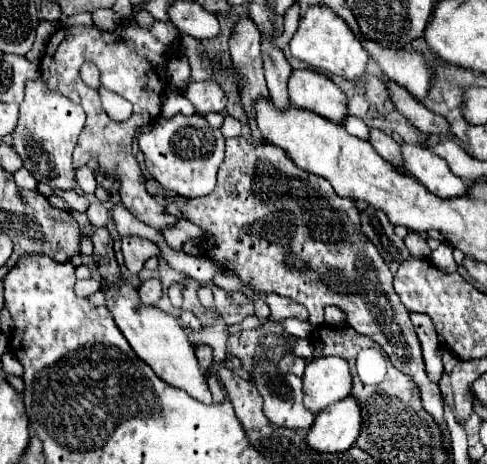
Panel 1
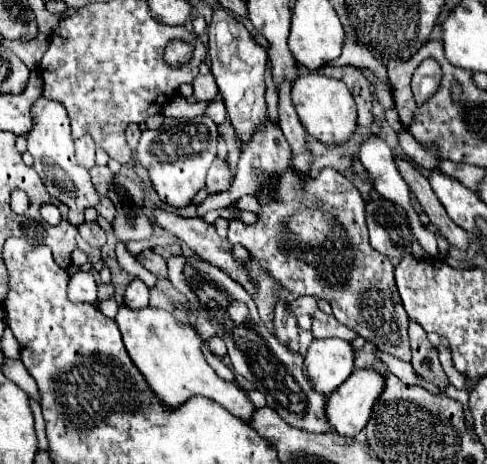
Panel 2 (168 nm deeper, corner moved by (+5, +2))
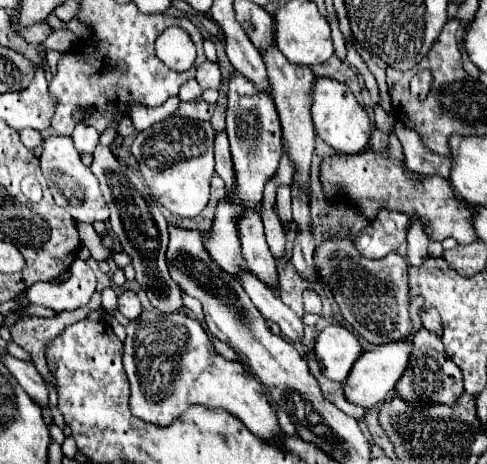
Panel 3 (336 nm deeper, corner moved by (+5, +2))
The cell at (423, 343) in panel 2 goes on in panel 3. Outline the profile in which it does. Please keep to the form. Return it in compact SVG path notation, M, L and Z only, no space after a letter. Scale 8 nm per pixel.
M419 330L411 338L413 352L409 358L409 364L405 368L405 374L399 378L395 386L395 394L399 398L405 398L407 402L425 402L425 404L447 404L453 406L457 398L465 392L463 390L463 376L459 366L445 354L443 342L439 334L433 334L429 330Z

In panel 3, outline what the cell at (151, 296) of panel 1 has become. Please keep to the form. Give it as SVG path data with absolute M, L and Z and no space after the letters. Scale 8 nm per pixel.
M123 292L119 296L119 308L117 308L127 320L135 320L141 314L141 302L135 292Z

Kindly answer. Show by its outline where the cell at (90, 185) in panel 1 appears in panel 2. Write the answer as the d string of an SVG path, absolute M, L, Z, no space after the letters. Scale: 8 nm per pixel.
M83 136L75 142L75 154L77 154L77 162L87 170L95 166L95 144L89 136Z

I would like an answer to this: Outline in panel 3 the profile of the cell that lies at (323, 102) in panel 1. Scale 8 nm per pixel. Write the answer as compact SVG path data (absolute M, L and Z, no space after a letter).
M319 78L313 86L313 106L311 106L311 114L313 114L313 124L315 124L315 132L339 154L357 154L363 152L369 144L371 138L371 122L367 116L367 110L355 100L353 92L337 82L337 80L329 80L329 78Z

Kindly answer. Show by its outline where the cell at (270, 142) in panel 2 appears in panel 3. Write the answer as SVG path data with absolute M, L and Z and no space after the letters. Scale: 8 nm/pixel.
M281 186L277 188L277 216L285 228L285 232L289 230L289 224L293 222L291 218L291 188L289 186Z

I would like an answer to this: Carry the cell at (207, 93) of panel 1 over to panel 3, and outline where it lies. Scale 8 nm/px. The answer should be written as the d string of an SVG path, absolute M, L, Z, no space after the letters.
M205 60L201 66L197 66L197 82L201 84L203 90L207 88L219 88L221 84L221 70L217 62L209 62Z

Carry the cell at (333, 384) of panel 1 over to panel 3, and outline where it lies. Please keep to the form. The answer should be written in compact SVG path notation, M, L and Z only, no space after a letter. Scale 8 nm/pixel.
M327 326L315 342L315 356L329 380L345 382L355 360L361 354L357 336L343 326Z

